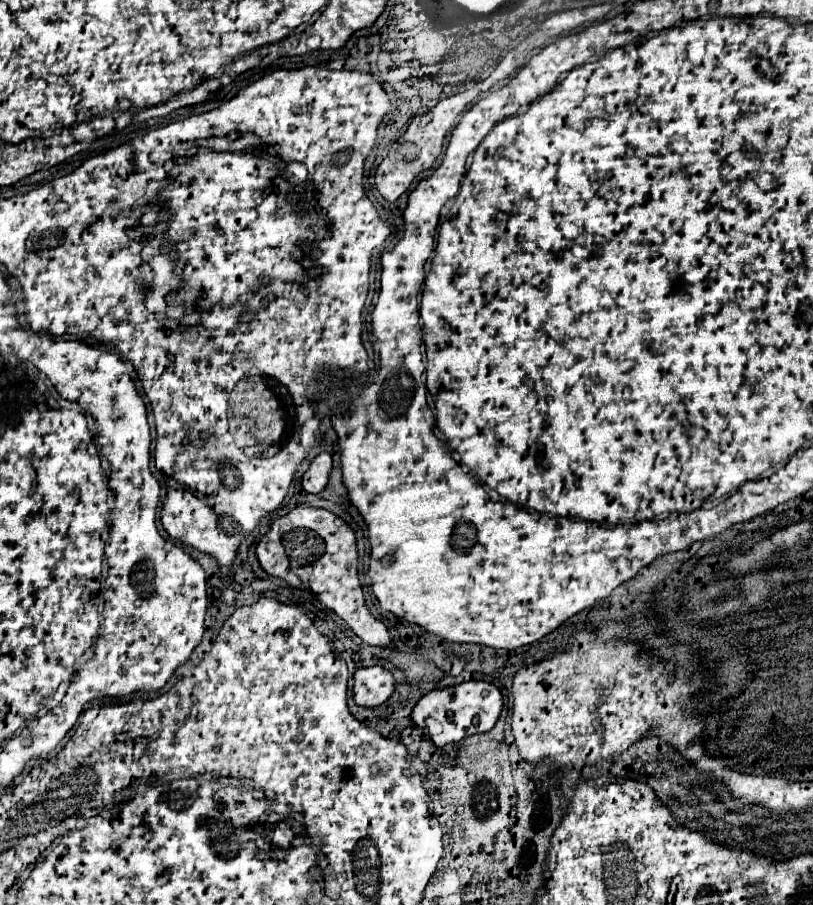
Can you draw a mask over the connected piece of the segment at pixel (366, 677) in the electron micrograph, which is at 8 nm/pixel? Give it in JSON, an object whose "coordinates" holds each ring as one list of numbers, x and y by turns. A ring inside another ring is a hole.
{"coordinates":[[382,666,358,668,354,672,354,702,374,708,384,704,394,692,394,676]]}

